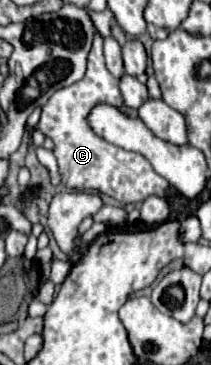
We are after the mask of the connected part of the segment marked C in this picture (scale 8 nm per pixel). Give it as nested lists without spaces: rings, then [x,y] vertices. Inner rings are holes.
[[[96,35],[92,51],[88,55],[88,71],[84,79],[56,91],[42,107],[42,117],[36,125],[36,129],[40,129],[46,137],[54,141],[54,155],[58,159],[62,185],[78,191],[92,189],[98,193],[106,193],[120,203],[142,203],[148,195],[164,197],[168,181],[152,169],[148,159],[144,159],[140,153],[124,151],[92,133],[86,123],[86,115],[96,103],[112,103],[136,117],[136,111],[124,107],[118,91],[118,79],[112,77],[104,65],[100,35]]]

